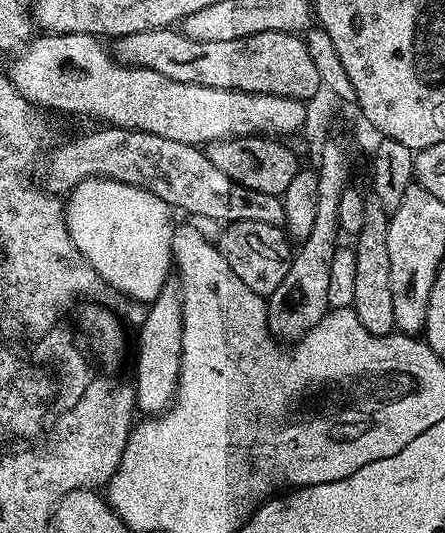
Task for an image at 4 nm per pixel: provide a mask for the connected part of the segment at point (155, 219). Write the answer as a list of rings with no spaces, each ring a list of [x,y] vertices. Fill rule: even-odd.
[[[110,177],[80,181],[69,190],[64,206],[71,239],[102,282],[133,301],[155,300],[171,275],[174,210],[151,191]]]

